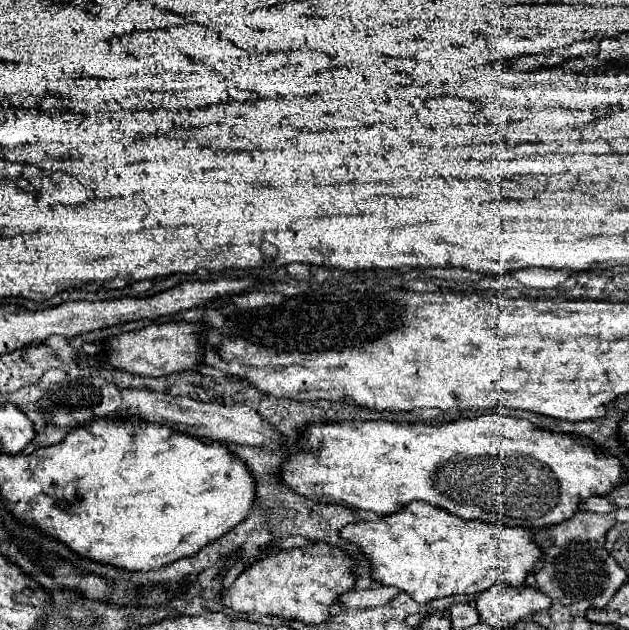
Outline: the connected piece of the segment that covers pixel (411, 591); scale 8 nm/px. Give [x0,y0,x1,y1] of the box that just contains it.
[343,502,543,604]

